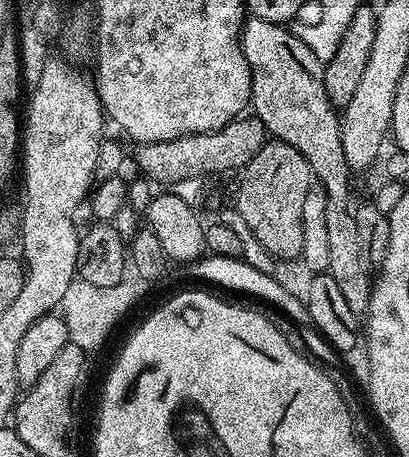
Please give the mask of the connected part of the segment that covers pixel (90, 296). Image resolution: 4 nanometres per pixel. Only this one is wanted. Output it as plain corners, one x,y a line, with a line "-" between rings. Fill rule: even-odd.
129,258
125,264
122,281
117,286
98,288
78,276
69,284
59,307
59,315
66,324
68,341
78,346
84,352
99,349
110,336
115,326
124,318
125,314
151,288
146,286
138,265
134,265

